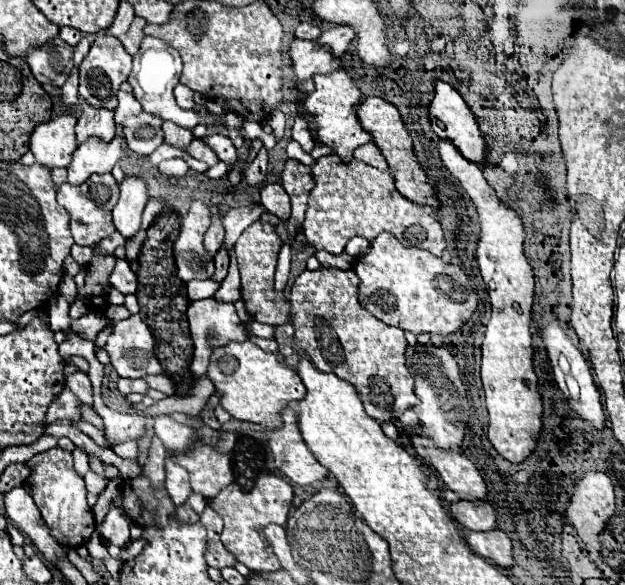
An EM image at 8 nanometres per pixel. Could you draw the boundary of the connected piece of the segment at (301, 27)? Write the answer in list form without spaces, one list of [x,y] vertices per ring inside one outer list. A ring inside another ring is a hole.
[[[300,22],[294,30],[294,36],[296,38],[302,38],[302,40],[316,40],[320,36],[320,28],[314,26],[314,24],[306,24],[306,22]]]

